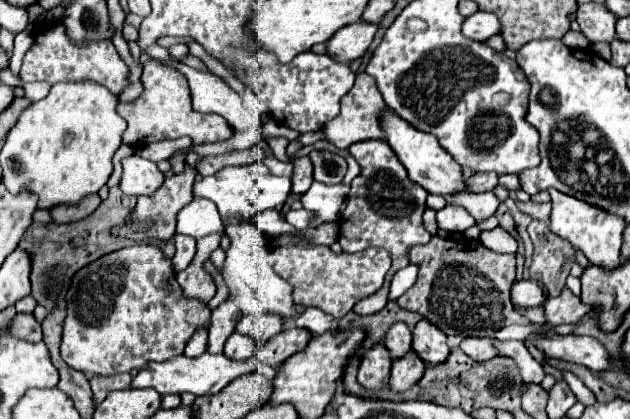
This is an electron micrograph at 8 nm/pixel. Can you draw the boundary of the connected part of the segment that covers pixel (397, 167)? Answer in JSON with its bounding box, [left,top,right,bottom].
[338,141,430,315]

